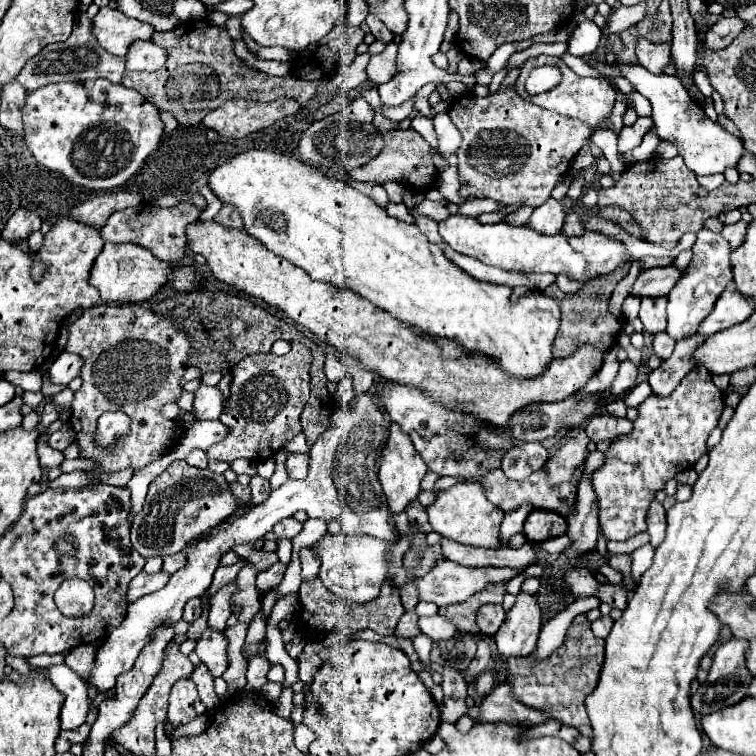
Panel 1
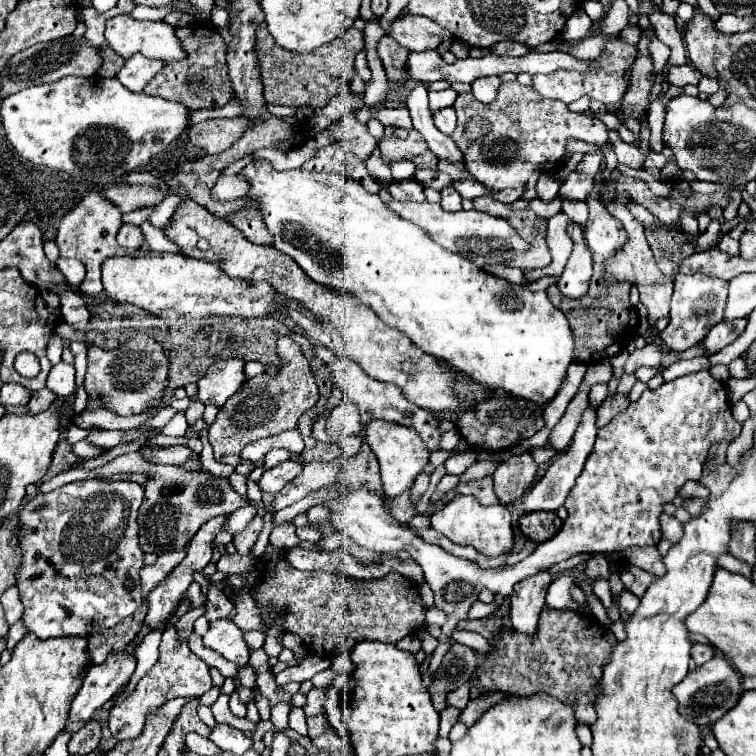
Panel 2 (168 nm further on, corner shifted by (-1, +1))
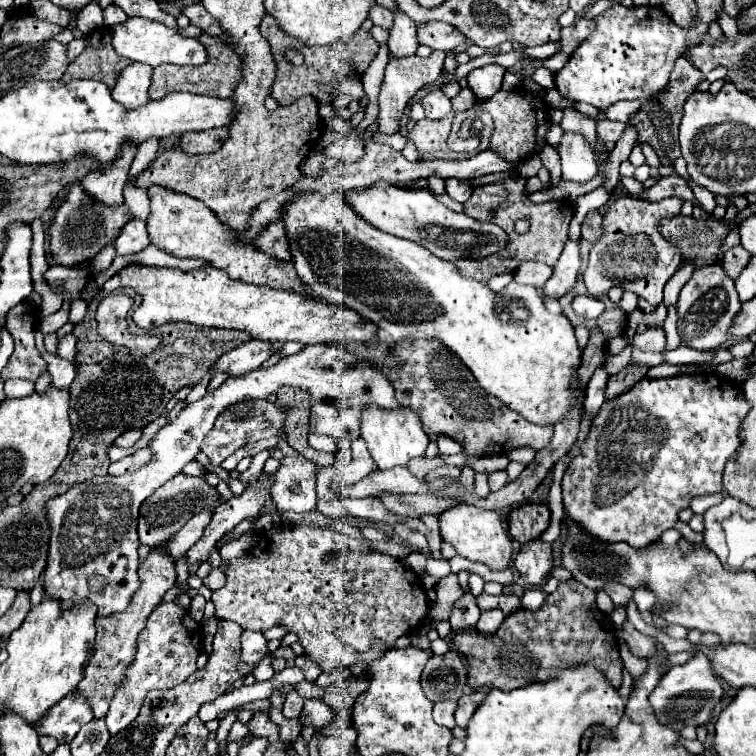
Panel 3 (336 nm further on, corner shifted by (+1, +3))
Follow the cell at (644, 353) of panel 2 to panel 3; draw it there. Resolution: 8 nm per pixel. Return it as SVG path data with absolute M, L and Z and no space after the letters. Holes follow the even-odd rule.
M648 328L644 334L634 336L632 346L640 348L640 350L650 350L650 352L664 352L666 350L664 330L662 328Z

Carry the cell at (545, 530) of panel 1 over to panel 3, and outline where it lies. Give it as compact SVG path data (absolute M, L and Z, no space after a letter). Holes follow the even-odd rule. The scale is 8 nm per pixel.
M524 504L510 512L508 532L518 542L530 542L540 538L540 534L550 524L550 510L546 504Z

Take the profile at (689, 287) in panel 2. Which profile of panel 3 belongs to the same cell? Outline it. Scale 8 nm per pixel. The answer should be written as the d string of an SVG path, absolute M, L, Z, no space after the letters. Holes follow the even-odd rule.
M710 264L696 268L692 272L692 278L680 292L676 308L678 308L678 334L682 338L682 344L696 350L714 350L728 340L726 330L728 324L732 322L732 316L736 316L736 312L740 310L740 300L736 296L734 282L724 272L724 268L720 264Z

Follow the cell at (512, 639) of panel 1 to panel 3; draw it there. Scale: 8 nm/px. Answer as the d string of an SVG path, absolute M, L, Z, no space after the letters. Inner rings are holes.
M534 540L526 550L518 552L514 566L526 584L544 584L552 570L552 548Z

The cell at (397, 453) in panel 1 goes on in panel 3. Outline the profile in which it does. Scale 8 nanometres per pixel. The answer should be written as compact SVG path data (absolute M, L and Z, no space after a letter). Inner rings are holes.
M364 408L360 436L366 440L372 460L380 470L392 470L394 466L406 466L412 458L420 458L426 452L428 436L422 430L420 418L408 408L400 408L400 412L384 412L378 408Z

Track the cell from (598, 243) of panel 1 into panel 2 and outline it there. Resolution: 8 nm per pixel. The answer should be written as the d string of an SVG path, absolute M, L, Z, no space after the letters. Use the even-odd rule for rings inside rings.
M570 224L566 232L572 238L574 248L556 286L568 298L582 298L588 292L588 282L592 276L592 254L586 246L582 228L578 224Z

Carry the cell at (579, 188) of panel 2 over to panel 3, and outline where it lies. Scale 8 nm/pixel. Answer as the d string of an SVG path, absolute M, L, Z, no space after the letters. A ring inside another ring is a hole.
M564 134L558 154L562 160L562 178L570 182L588 182L596 176L598 164L588 142L580 134Z

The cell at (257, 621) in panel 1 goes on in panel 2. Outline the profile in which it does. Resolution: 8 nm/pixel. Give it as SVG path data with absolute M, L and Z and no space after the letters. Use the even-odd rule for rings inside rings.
M248 664L243 666L238 673L238 678L242 686L253 689L256 687L256 674L254 669Z

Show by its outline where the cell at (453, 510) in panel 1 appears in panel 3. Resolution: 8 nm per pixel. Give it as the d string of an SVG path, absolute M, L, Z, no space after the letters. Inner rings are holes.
M458 504L454 508L444 510L438 516L438 520L440 520L442 540L452 544L460 556L474 562L482 562L492 570L504 570L512 564L514 546L508 536L508 530L504 528L504 520L496 510L484 510L470 504Z

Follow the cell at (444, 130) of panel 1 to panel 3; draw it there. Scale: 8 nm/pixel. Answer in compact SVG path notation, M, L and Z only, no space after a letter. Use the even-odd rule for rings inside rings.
M432 92L432 94L424 96L422 104L424 104L428 120L442 120L452 112L450 98L446 98L442 92Z

